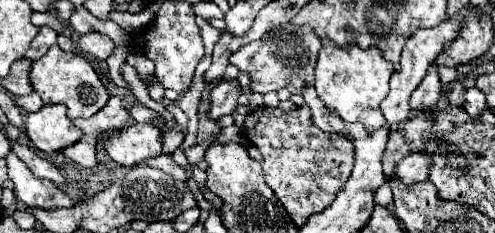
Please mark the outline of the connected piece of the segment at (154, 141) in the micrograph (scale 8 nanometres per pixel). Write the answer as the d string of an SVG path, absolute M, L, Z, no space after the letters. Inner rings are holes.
M131 123L105 139L107 155L125 167L161 155L161 129L155 125Z

